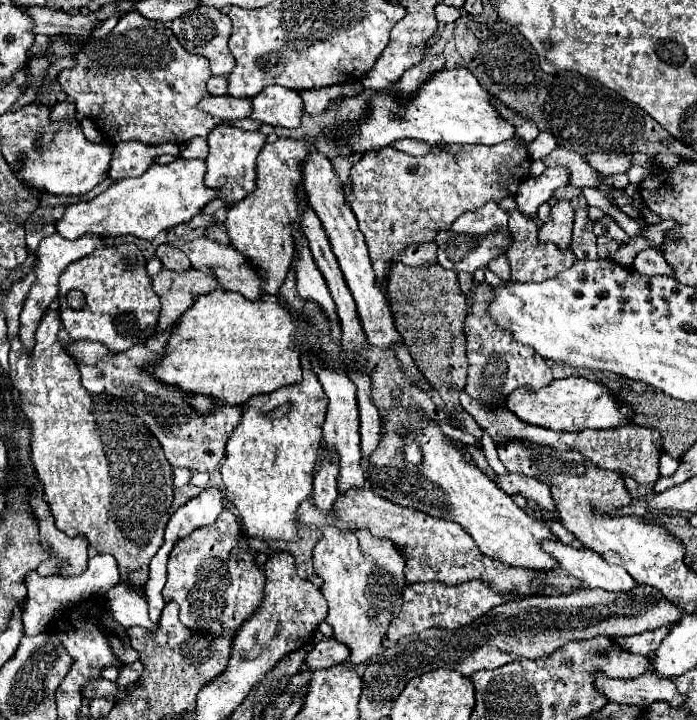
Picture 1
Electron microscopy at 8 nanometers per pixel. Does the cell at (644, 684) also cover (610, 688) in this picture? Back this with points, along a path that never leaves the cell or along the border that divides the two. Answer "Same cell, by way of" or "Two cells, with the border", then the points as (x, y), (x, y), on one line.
Same cell, by way of (627, 689)

